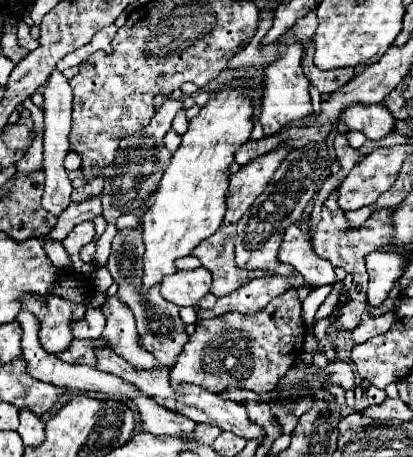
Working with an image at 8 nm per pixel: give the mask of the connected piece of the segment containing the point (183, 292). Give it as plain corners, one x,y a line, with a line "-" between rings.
206,268
180,270
166,276
162,282
162,296
176,306
196,306
210,290
212,274

